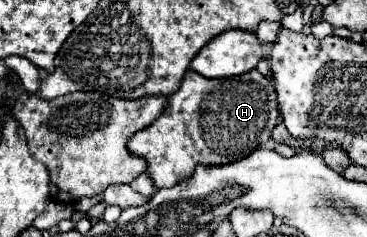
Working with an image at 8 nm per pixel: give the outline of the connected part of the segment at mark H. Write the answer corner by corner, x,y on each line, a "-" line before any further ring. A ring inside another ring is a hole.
256,68
234,78
204,78
194,70
188,70
184,74
184,82
178,92
174,92
168,100
168,106
164,114
152,122
148,128
136,132
128,140
128,150
132,154
144,156
148,162
148,172
156,184
156,188
170,188
182,178
188,178
196,164
230,164
236,162
238,158
244,158
246,154
252,154
256,148
268,142
272,128
280,122
278,114
278,102
276,102
276,92
274,84
268,76
262,76
-
262,134
268,134
264,140

